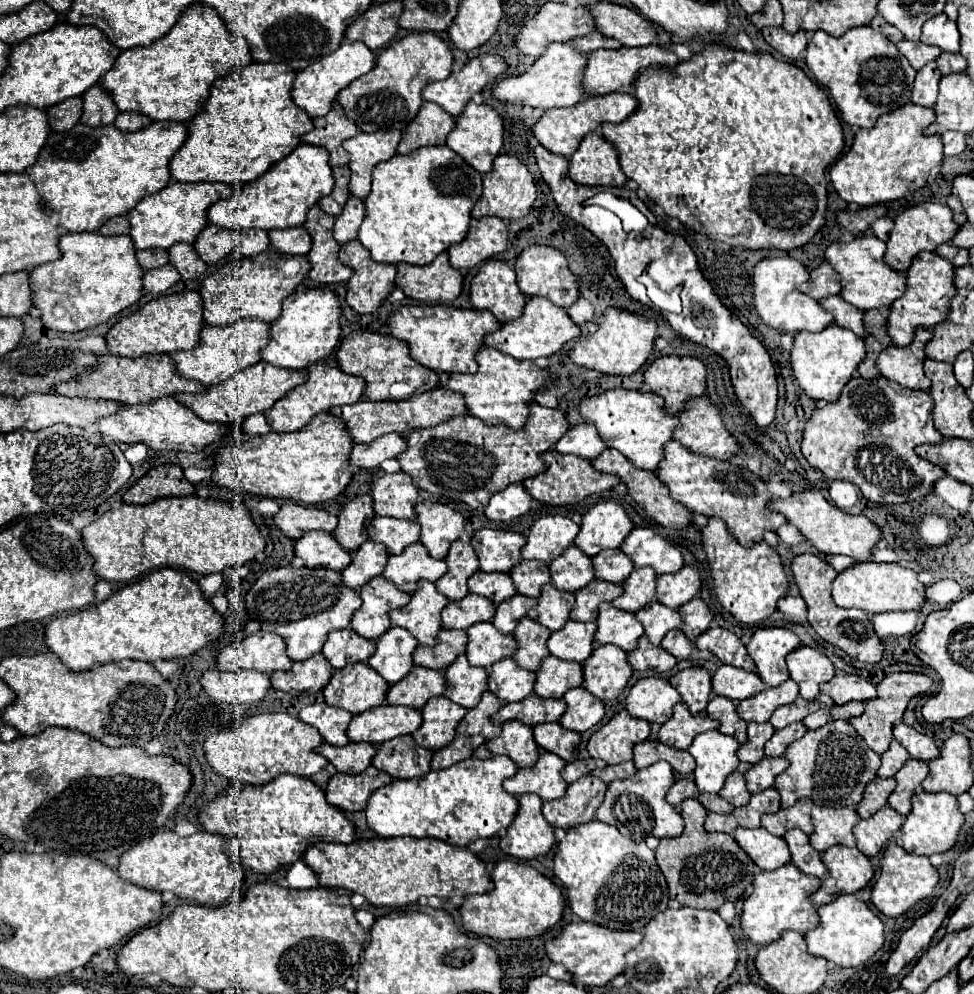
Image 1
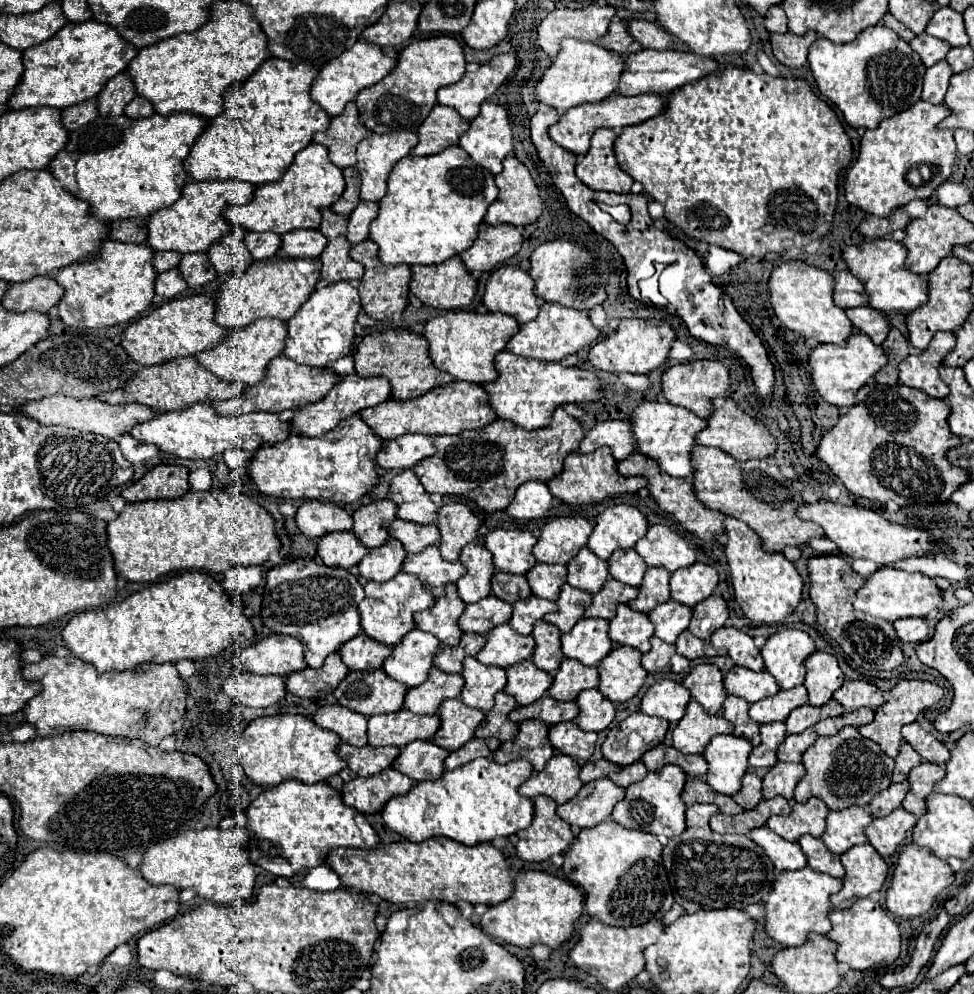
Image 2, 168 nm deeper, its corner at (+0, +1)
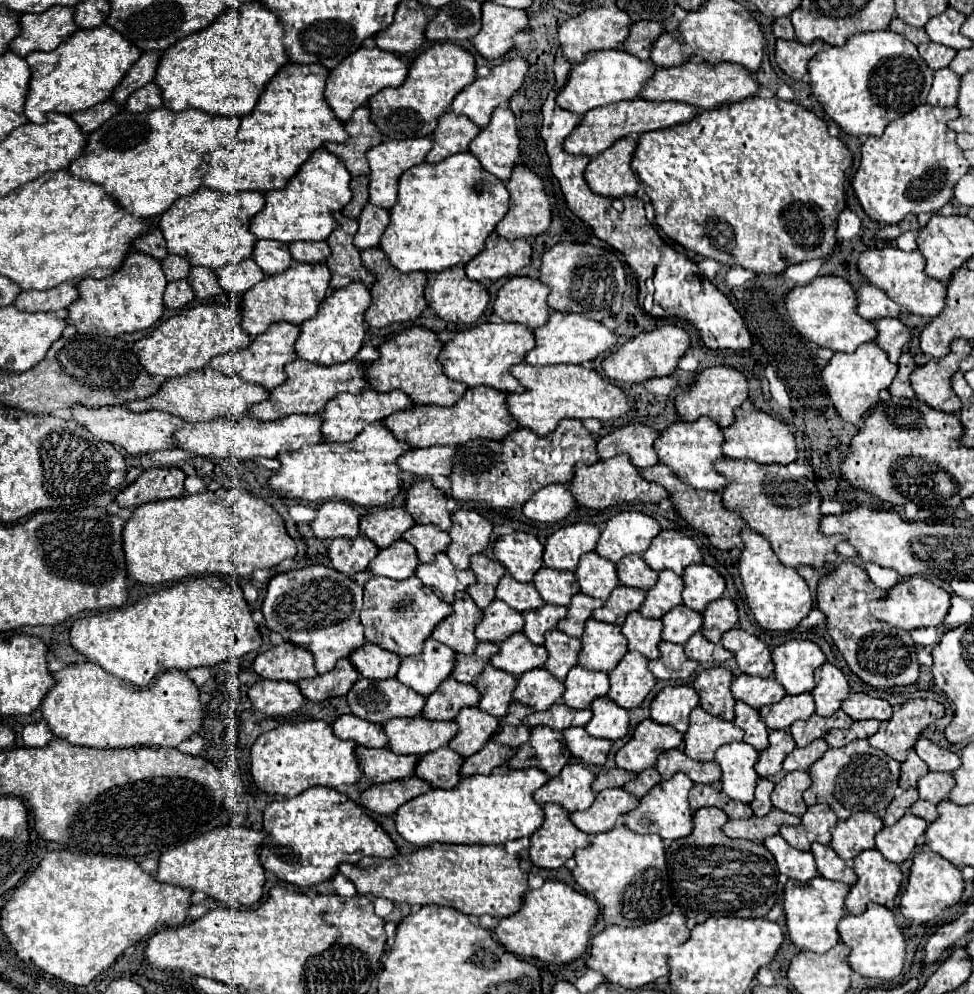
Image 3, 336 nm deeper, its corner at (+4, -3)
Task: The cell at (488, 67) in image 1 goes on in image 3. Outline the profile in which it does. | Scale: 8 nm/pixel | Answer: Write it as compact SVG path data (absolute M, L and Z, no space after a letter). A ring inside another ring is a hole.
M512 58L512 60L506 60L498 66L494 66L490 70L490 76L486 78L476 78L472 84L468 84L462 92L458 92L450 104L450 110L454 114L464 114L468 116L476 126L484 128L488 122L490 122L490 114L494 108L498 108L500 104L508 102L510 96L522 86L524 82L524 76L528 72L528 62L522 60L522 58Z

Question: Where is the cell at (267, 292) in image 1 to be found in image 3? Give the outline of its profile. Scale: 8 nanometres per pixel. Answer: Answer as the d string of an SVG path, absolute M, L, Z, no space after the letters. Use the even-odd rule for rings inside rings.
M322 262L318 264L292 264L286 272L264 276L254 288L244 294L242 302L242 328L248 336L262 334L272 322L290 322L302 324L304 320L312 318L322 302L322 296L328 294L330 288L330 270Z

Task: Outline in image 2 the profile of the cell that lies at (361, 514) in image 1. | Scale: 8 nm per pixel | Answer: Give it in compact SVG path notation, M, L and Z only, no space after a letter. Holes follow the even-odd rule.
M392 500L372 502L354 512L352 532L368 546L378 548L388 540L388 528L396 520L396 504Z

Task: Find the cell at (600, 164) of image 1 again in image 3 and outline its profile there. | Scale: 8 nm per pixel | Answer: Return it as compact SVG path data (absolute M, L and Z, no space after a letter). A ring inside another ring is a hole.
M622 138L616 140L610 148L606 148L606 152L600 152L588 162L584 178L594 194L610 198L636 194L638 180L630 170L630 158L634 148L634 138Z

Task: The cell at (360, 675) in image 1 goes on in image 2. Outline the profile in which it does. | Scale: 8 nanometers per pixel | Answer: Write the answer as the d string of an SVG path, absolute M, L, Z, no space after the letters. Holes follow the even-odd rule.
M384 670L350 672L334 690L338 704L368 716L398 712L404 706L408 686L392 680Z

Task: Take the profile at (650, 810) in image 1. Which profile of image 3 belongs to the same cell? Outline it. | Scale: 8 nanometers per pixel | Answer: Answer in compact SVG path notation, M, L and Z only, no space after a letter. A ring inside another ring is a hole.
M680 772L670 780L662 780L662 784L656 784L638 800L638 808L634 808L634 812L626 812L626 816L622 816L622 824L636 834L658 834L666 842L688 836L692 832L692 810L688 806L688 790L692 784L694 782Z

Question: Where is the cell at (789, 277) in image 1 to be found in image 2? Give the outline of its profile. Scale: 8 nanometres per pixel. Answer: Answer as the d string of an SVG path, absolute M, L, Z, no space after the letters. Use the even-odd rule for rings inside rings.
M786 262L774 268L768 286L772 294L772 308L788 330L814 338L820 344L846 344L846 340L854 334L850 318L834 302L834 278L830 272L804 262Z

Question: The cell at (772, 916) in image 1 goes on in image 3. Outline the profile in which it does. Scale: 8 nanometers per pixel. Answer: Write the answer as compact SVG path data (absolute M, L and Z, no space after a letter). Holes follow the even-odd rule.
M822 876L812 878L808 884L794 884L788 882L784 890L784 922L788 928L790 942L798 946L800 950L810 952L826 952L832 946L838 944L838 932L836 924L846 914L844 898L848 894L850 886L834 880L826 880Z

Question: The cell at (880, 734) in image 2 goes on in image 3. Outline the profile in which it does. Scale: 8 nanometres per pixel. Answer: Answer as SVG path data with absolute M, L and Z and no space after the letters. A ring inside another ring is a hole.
M916 698L906 700L904 704L898 704L892 710L892 718L880 722L878 732L870 736L868 742L874 748L886 752L896 762L902 762L920 732L930 722L944 716L944 706L930 698Z

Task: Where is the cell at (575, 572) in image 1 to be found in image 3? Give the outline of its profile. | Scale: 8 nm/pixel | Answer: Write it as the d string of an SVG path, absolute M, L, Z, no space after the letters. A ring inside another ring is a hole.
M596 552L582 556L574 574L580 584L580 590L592 598L606 600L610 592L618 586L616 564L600 558Z

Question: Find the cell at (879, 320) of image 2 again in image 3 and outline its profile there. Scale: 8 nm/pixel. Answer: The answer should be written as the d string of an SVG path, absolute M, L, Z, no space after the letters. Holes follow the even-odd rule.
M894 318L894 320L872 320L872 324L876 324L876 328L878 328L878 336L874 342L878 344L878 348L882 348L890 356L890 362L896 364L902 350L910 342L908 328L898 318Z

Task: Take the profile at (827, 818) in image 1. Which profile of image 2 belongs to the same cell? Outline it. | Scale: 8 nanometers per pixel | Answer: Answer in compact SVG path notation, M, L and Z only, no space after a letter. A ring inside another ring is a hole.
M850 806L846 810L830 812L826 818L826 832L822 836L822 842L830 848L830 852L840 856L848 848L868 842L864 830L870 822L872 816L868 814L866 808L860 806Z

